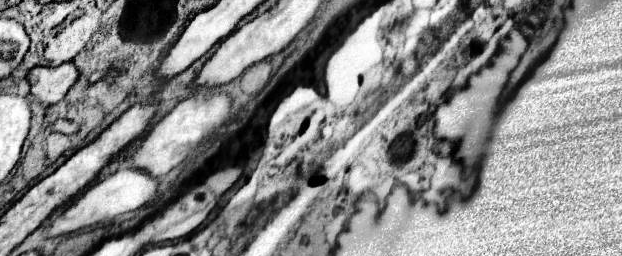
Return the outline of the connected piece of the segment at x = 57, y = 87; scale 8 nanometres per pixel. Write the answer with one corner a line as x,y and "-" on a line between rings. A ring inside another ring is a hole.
72,62
60,64
56,68
38,66
28,72
30,94
44,106
60,102
76,80
78,80
78,70

